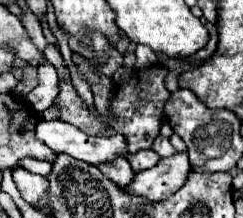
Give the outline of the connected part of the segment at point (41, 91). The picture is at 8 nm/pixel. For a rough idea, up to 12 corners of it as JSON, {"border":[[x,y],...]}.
{"border":[[39,65],[39,85],[27,95],[33,111],[53,105],[59,91],[55,67]]}

